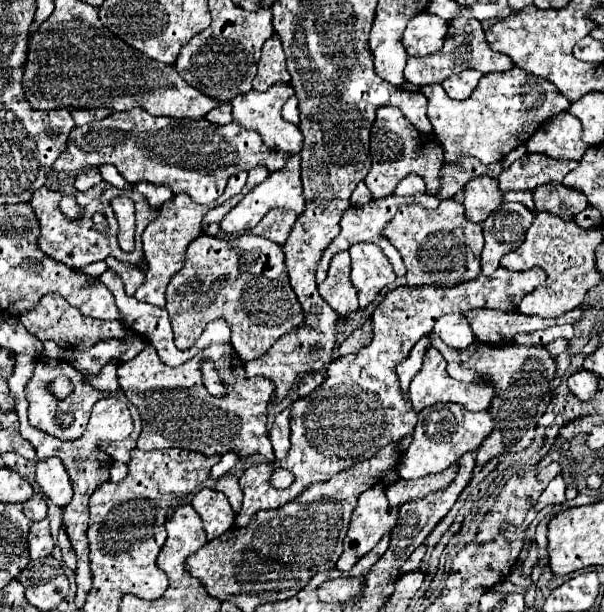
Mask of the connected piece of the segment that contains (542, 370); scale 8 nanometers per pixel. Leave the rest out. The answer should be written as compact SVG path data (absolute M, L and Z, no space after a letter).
M433 335L433 347L445 357L447 361L447 373L453 379L459 381L475 381L475 379L487 379L495 387L493 397L493 419L495 427L489 433L489 437L483 441L483 445L477 449L477 465L483 467L489 459L493 459L499 453L507 451L521 451L525 449L533 437L539 417L545 413L551 395L555 391L553 379L555 379L555 359L549 357L549 353L541 347L527 347L527 345L505 345L505 347L479 347L475 349L469 345L463 351L447 347L437 335Z

